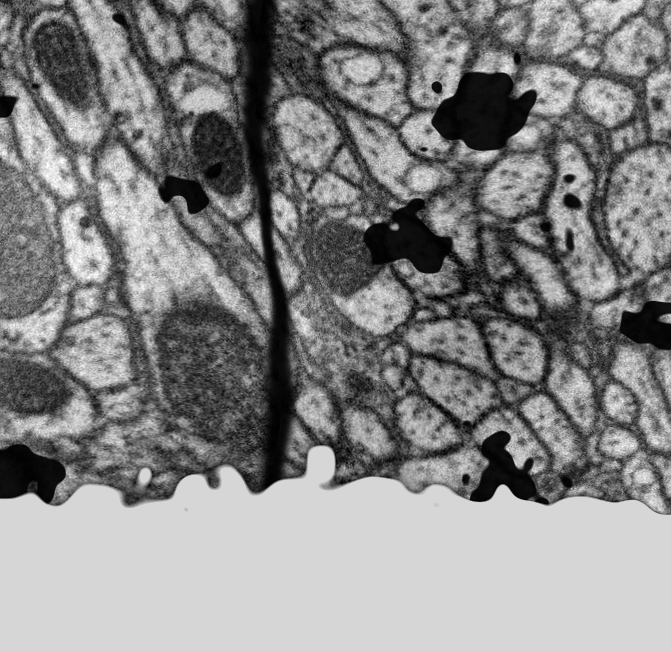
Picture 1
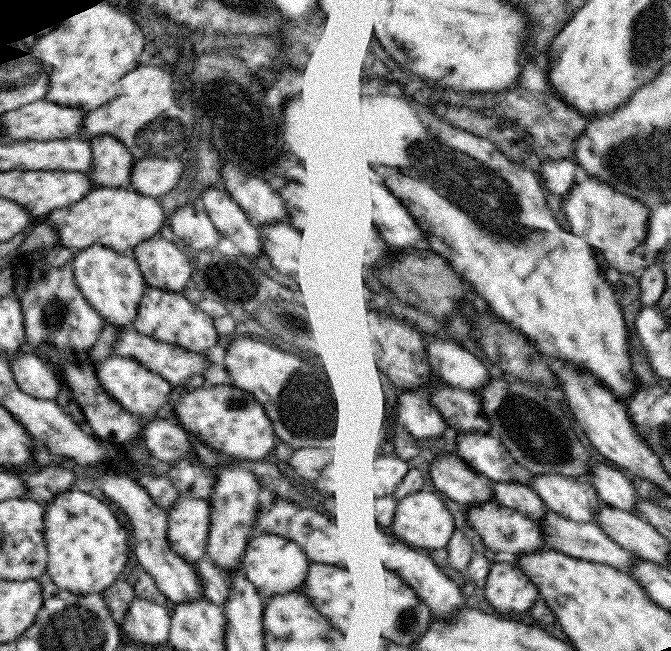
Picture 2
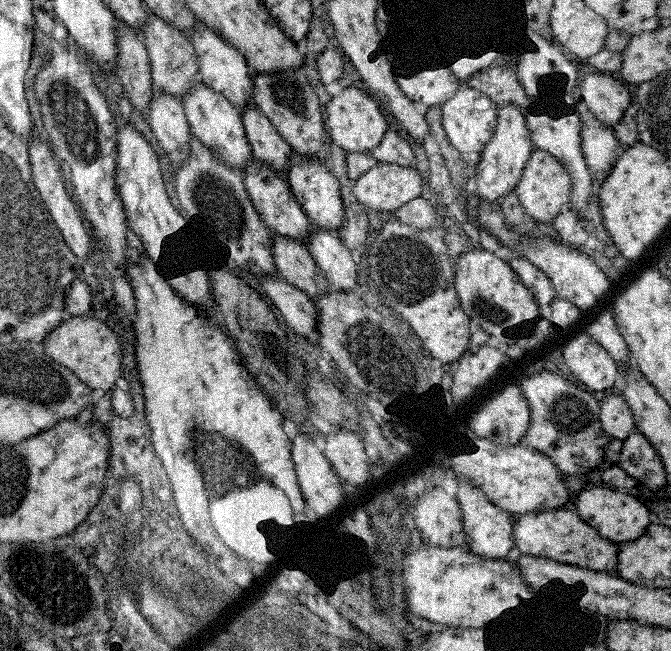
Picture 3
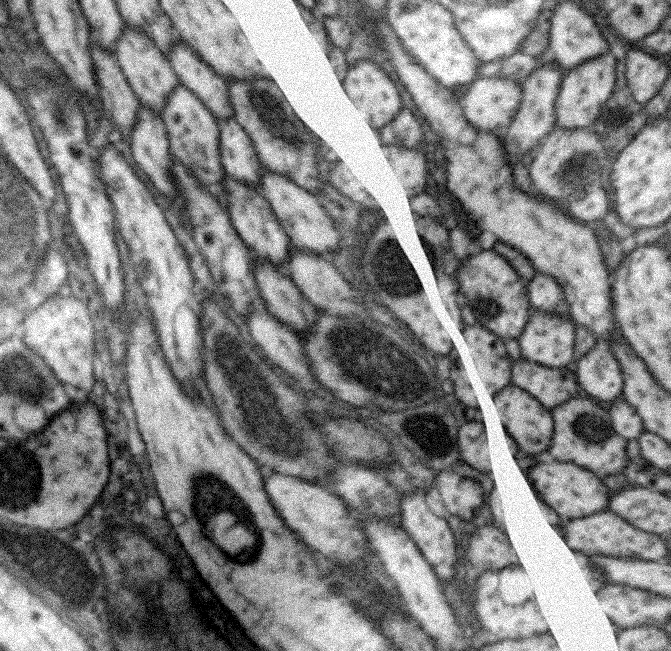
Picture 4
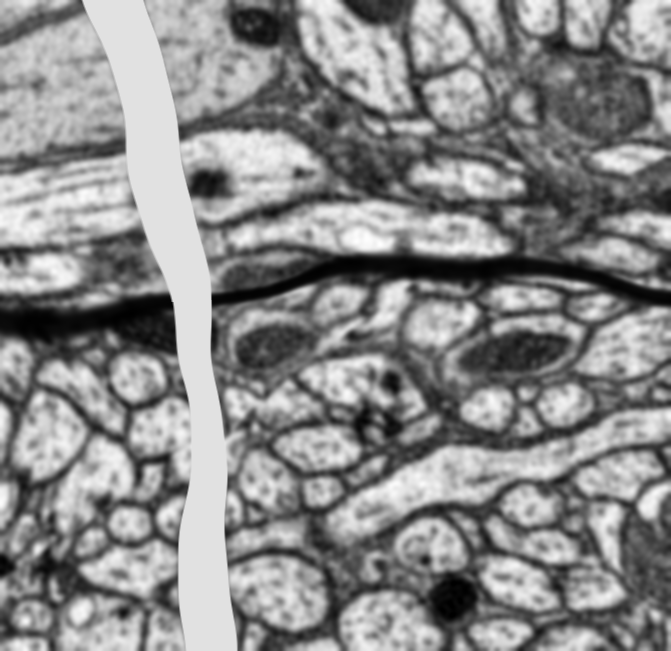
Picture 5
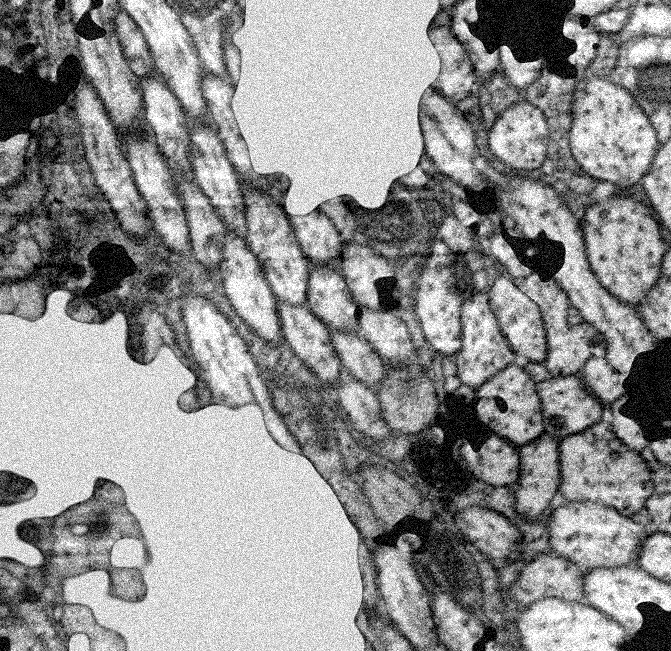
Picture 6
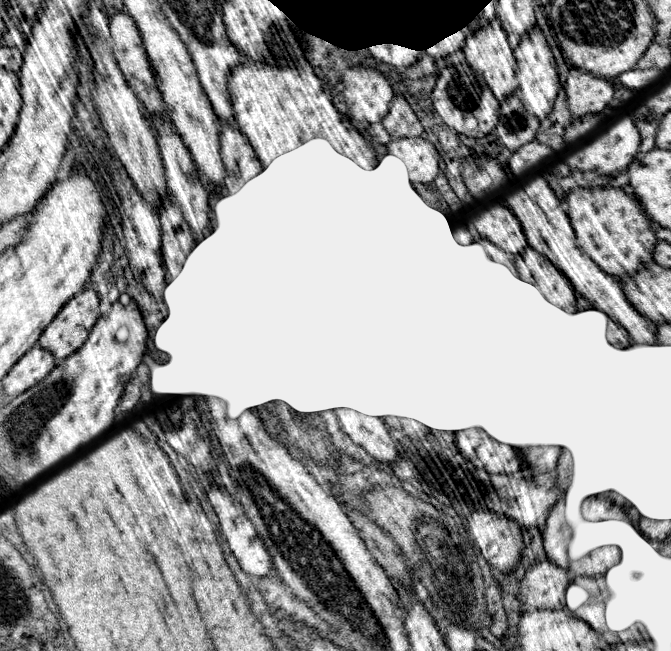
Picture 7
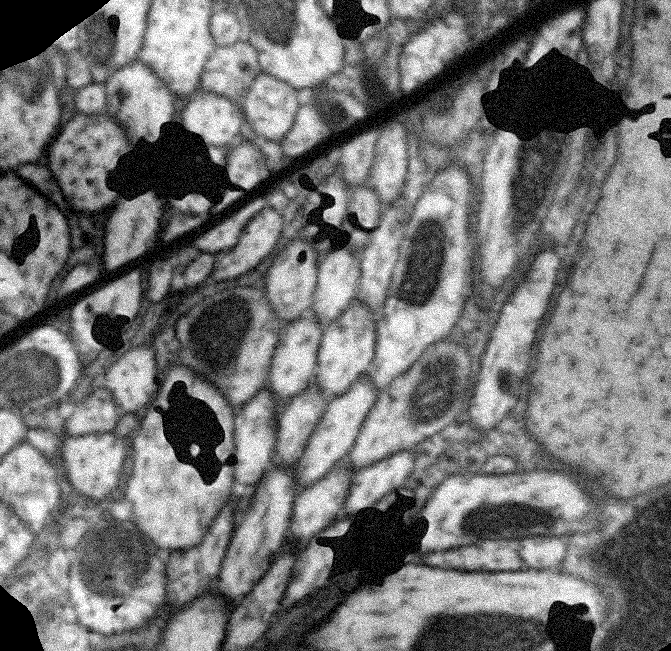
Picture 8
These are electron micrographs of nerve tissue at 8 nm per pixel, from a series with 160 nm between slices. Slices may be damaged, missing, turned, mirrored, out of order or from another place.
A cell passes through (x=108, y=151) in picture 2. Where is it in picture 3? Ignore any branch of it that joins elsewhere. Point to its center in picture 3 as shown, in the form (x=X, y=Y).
(x=488, y=531)

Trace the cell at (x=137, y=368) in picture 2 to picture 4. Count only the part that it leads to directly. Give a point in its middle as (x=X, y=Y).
(x=551, y=341)

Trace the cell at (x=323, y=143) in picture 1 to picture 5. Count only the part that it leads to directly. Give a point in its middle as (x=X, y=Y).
(x=565, y=405)

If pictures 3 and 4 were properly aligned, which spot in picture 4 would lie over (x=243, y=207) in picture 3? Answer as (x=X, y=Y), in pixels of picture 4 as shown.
(x=202, y=185)

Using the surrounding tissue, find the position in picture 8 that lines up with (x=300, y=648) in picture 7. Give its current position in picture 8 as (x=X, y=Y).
(x=603, y=150)

